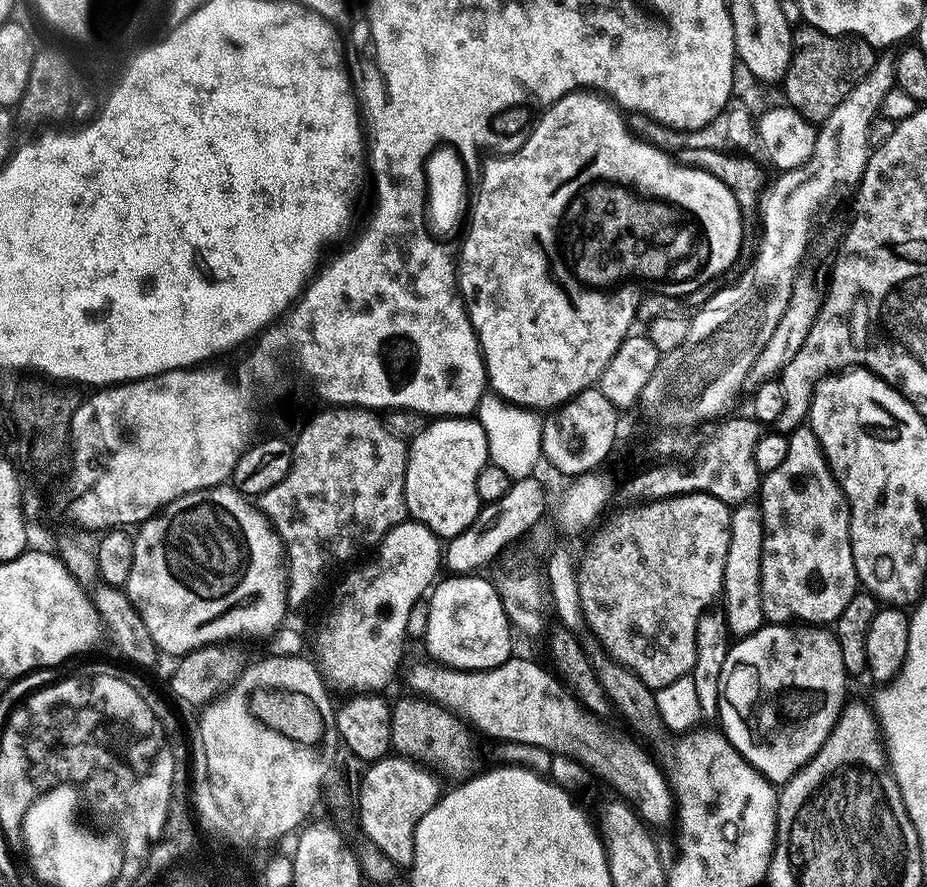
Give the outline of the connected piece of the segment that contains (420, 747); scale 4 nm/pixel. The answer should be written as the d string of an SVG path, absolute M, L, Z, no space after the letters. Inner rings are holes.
M410 694L405 700L395 701L392 704L390 734L393 753L417 762L429 762L434 766L438 764L450 775L460 776L456 778L469 775L467 764L472 756L472 740L468 737L470 730L459 717L447 712L439 704L426 698L415 698Z

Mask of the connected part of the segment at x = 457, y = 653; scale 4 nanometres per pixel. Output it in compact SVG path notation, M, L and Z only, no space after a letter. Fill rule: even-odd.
M445 575L427 597L430 616L422 644L428 647L428 652L432 655L429 657L445 668L461 668L464 672L485 672L513 659L514 629L502 606L502 598L495 583L491 579L483 580L482 576Z

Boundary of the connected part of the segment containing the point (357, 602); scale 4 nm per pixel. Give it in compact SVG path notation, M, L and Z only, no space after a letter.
M411 518L391 528L380 539L375 552L376 557L369 564L354 569L345 578L340 601L337 602L328 625L321 630L320 637L316 640L316 646L320 650L318 664L325 681L333 689L345 688L345 693L348 694L376 694L384 690L380 688L386 687L391 682L392 675L395 674L396 667L404 656L406 622L410 610L416 602L425 599L426 593L437 583L442 572L441 537L434 535L426 525L418 524Z

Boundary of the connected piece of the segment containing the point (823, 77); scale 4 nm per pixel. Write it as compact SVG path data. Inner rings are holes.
M800 26L792 34L792 61L782 81L787 107L817 126L824 123L834 106L854 90L854 86L876 65L877 49L865 40L850 36L831 36L817 28Z

